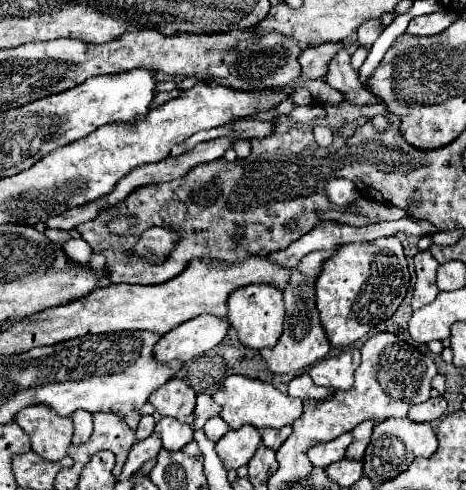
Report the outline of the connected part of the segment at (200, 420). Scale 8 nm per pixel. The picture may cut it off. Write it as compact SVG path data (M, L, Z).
M197 395L197 407L195 407L195 411L193 411L193 415L195 415L195 421L191 423L191 427L193 429L203 429L203 425L205 425L205 421L207 419L211 419L211 417L215 417L215 415L219 415L219 405L209 397L209 395Z

